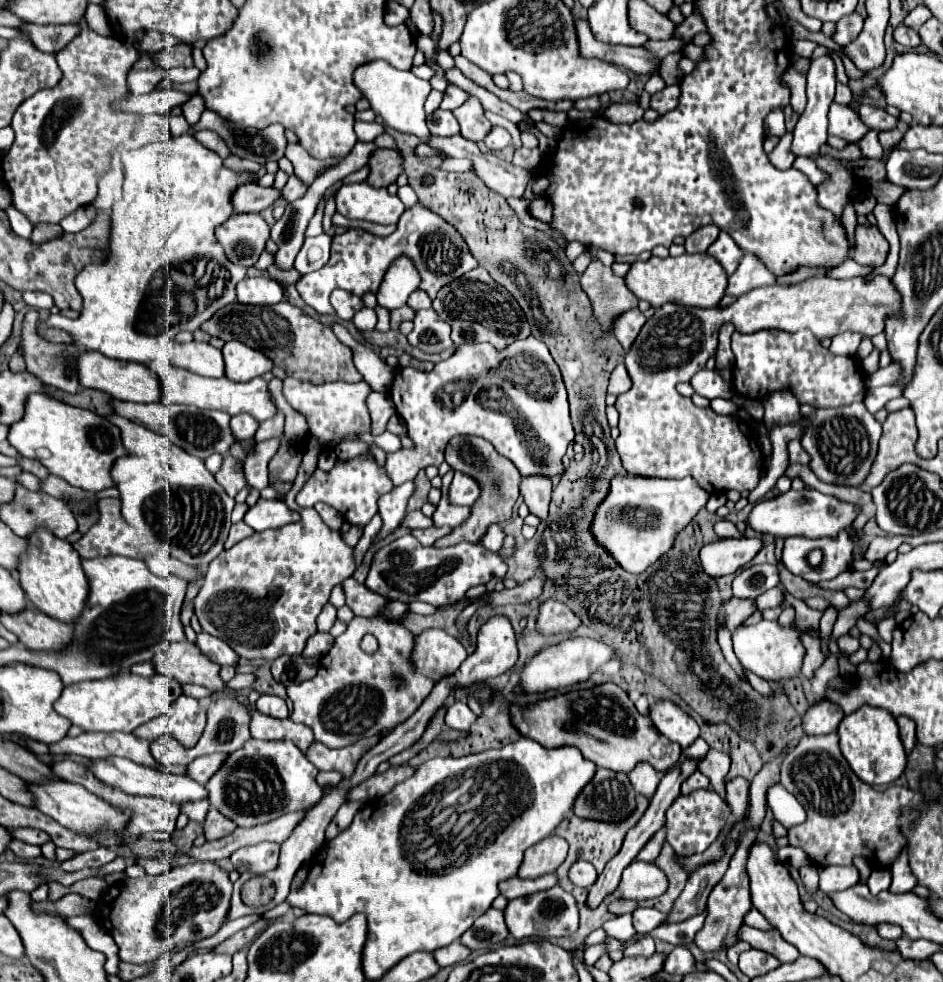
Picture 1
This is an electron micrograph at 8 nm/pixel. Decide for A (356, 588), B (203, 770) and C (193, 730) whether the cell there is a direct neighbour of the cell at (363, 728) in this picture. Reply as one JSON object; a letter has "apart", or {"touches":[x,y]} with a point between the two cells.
{"A":{"touches":[367,616]},"B":"apart","C":"apart"}

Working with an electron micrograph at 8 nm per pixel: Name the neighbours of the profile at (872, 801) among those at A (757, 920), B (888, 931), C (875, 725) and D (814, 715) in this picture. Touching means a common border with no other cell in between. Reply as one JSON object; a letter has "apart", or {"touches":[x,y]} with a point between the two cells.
{"A":"apart","B":"apart","C":{"touches":[855,772]},"D":{"touches":[820,734]}}

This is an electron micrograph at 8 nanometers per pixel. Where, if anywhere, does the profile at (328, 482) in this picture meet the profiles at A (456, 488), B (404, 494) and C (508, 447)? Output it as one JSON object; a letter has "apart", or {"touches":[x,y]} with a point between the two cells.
{"A":"apart","B":{"touches":[382,496]},"C":{"touches":[388,476]}}

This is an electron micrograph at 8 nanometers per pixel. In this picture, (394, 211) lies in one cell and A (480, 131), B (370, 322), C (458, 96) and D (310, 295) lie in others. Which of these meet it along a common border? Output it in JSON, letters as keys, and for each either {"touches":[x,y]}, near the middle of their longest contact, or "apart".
{"A":"apart","B":"apart","C":"apart","D":{"touches":[400,216]}}

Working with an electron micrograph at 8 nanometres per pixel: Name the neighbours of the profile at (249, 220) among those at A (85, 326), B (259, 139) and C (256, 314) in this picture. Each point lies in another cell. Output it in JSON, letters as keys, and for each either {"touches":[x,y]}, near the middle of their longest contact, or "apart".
{"A":{"touches":[223,247]},"B":"apart","C":"apart"}

